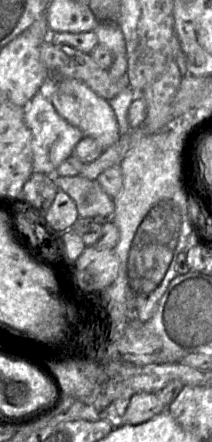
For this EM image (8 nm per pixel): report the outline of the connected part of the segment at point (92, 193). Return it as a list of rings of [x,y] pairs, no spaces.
[[[53,175],[60,191],[67,193],[75,202],[79,217],[91,218],[101,224],[113,221],[115,203],[98,184],[80,175],[61,177]]]

